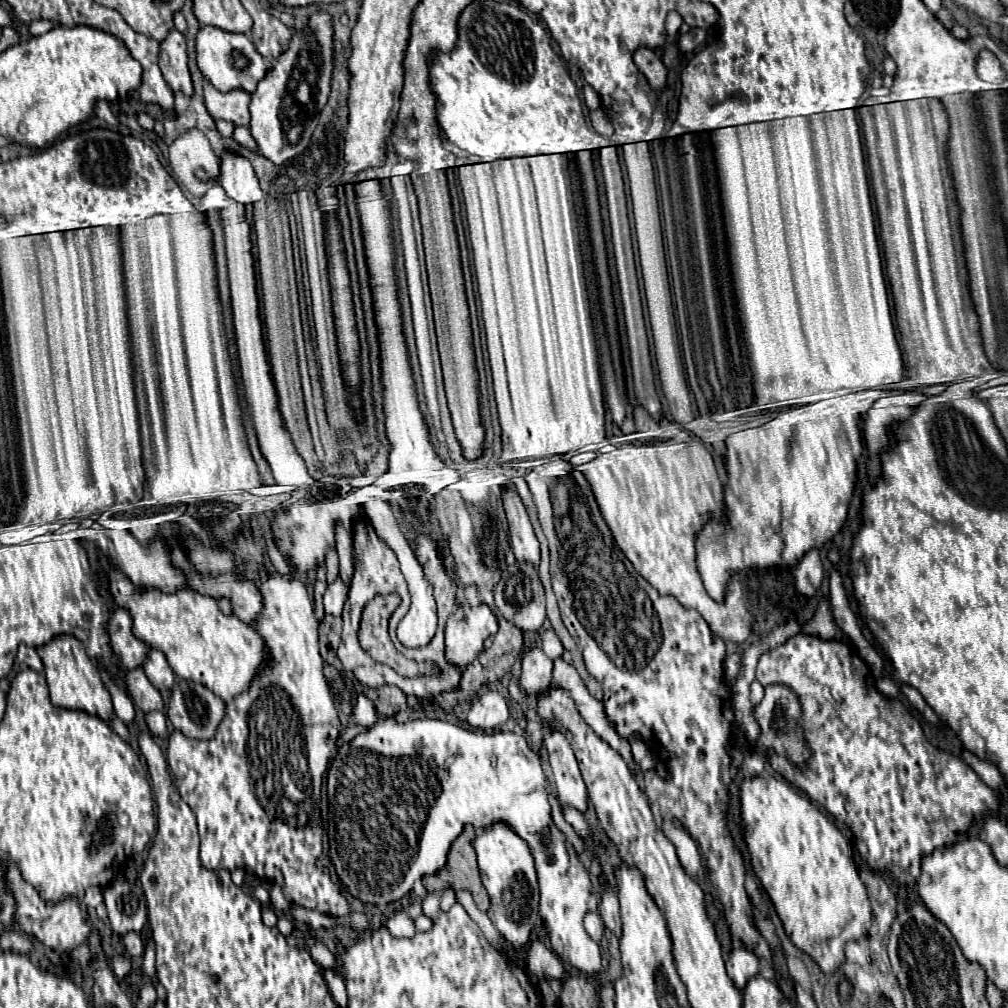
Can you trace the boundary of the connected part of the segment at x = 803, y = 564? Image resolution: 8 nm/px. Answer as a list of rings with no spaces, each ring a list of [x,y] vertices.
[[[815,548],[807,552],[803,560],[799,560],[795,568],[795,588],[799,594],[811,598],[817,594],[821,582],[823,582],[823,566],[819,558],[819,550]]]

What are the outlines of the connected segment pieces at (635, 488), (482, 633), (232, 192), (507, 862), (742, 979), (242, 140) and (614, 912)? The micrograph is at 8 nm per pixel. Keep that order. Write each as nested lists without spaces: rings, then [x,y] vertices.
[[[672,424],[672,433],[670,438],[672,442],[681,442],[681,444],[665,444],[665,442],[657,442],[657,444],[623,444],[621,448],[615,448],[609,442],[607,453],[600,453],[587,464],[579,464],[575,470],[583,472],[583,476],[587,478],[587,482],[591,484],[591,490],[595,494],[595,500],[599,504],[599,510],[607,522],[607,526],[613,532],[613,538],[617,542],[617,546],[623,550],[623,554],[631,560],[633,568],[653,586],[659,590],[659,594],[663,596],[675,596],[685,608],[695,608],[699,614],[703,614],[703,618],[707,620],[709,628],[719,634],[725,640],[731,640],[735,644],[741,644],[747,640],[749,632],[751,632],[751,614],[747,610],[747,604],[743,602],[743,592],[747,592],[745,584],[743,584],[743,576],[733,576],[729,582],[729,592],[725,596],[725,602],[719,604],[715,602],[711,596],[707,596],[707,592],[703,590],[703,582],[701,576],[697,572],[697,564],[695,564],[695,536],[699,532],[699,528],[705,524],[705,520],[711,518],[713,520],[723,520],[725,516],[725,508],[723,508],[723,484],[717,476],[713,458],[709,454],[709,450],[703,446],[703,442],[695,435],[679,425]]]
[[[479,604],[475,608],[459,606],[447,620],[445,626],[445,658],[449,664],[465,670],[477,656],[483,652],[483,640],[497,632],[497,618],[487,604]]]
[[[221,152],[217,184],[221,184],[229,198],[263,198],[251,162],[233,152]]]
[[[495,822],[483,828],[477,834],[473,846],[479,860],[481,880],[493,900],[491,906],[495,926],[507,942],[511,942],[515,948],[521,948],[529,942],[529,932],[539,920],[539,886],[531,848],[505,822]]]
[[[735,948],[729,954],[725,966],[735,988],[743,990],[747,980],[751,980],[759,972],[759,958],[753,952],[747,952],[747,948]]]
[[[237,126],[235,132],[233,132],[233,138],[235,138],[241,146],[245,146],[245,148],[249,148],[249,150],[257,150],[257,144],[255,144],[255,140],[253,140],[249,128],[245,128],[245,126]]]
[[[609,888],[605,890],[603,894],[603,900],[601,900],[601,906],[599,906],[599,914],[605,922],[605,926],[617,936],[621,938],[621,918],[619,918],[619,900],[615,896],[615,892]]]

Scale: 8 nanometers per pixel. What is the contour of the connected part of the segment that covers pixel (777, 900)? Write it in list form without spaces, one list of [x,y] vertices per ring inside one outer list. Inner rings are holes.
[[[769,774],[743,778],[739,784],[739,810],[743,838],[751,856],[751,866],[767,896],[771,898],[789,940],[809,954],[825,974],[833,974],[845,962],[843,948],[849,940],[867,934],[871,922],[871,904],[867,890],[853,862],[853,848],[839,828],[819,812],[809,798],[799,796],[789,782],[779,782]]]

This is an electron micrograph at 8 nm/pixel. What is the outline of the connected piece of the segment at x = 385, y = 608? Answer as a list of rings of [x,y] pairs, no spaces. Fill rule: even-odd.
[[[375,596],[371,602],[365,604],[361,614],[361,626],[359,626],[359,644],[361,648],[377,662],[391,666],[397,674],[413,678],[419,674],[433,672],[435,668],[427,662],[417,664],[415,660],[405,658],[397,648],[393,646],[388,633],[389,616],[399,606],[399,596]]]

